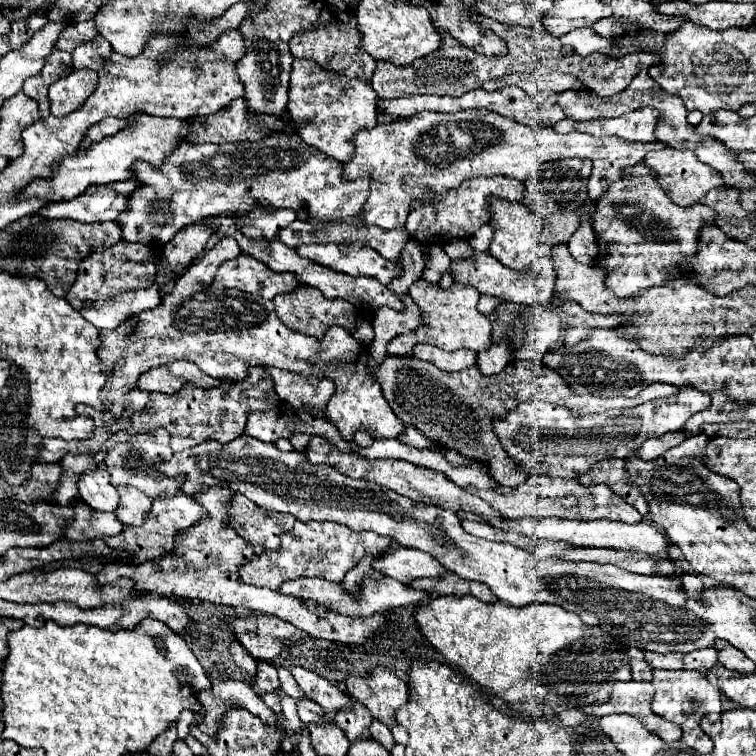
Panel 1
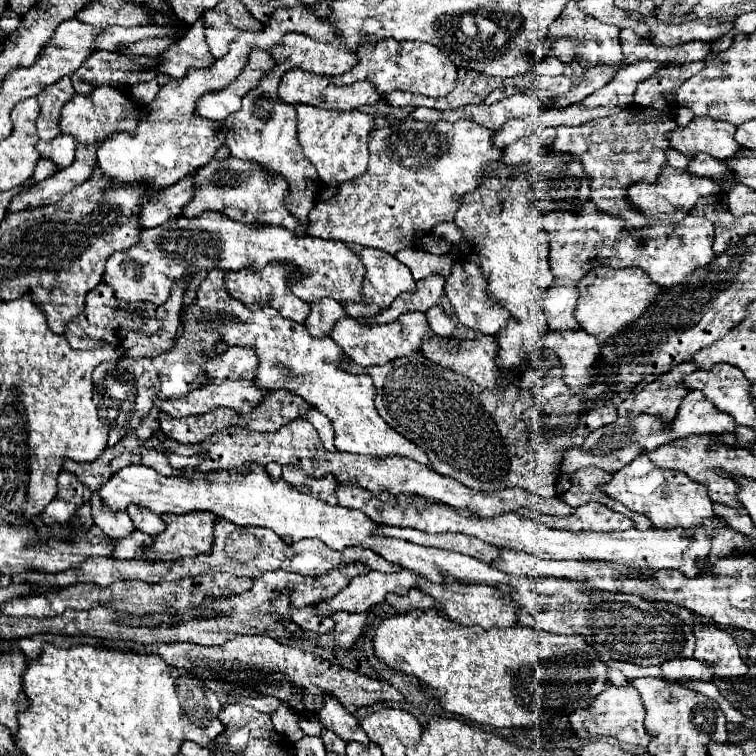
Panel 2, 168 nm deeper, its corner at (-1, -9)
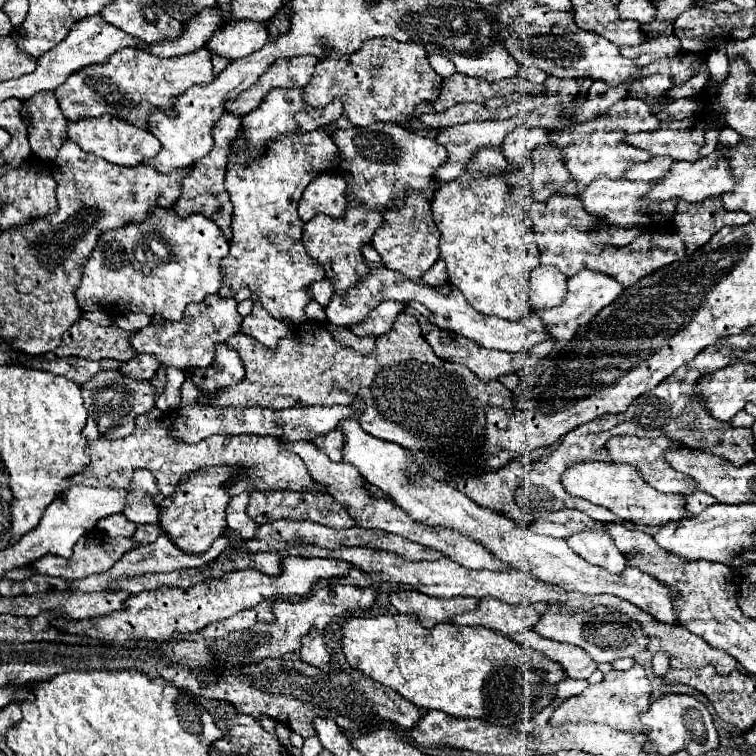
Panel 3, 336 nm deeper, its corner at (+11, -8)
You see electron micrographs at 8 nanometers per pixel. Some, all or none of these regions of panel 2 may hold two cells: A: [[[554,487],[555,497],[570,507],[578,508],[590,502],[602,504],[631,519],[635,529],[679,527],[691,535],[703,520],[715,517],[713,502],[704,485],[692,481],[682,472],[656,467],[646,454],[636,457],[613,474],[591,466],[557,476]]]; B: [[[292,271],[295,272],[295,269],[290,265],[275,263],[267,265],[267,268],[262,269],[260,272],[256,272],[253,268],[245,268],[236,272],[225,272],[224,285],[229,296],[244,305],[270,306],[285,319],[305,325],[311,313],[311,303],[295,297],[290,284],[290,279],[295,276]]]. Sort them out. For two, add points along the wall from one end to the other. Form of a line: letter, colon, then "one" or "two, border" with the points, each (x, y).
A: two, border (613, 474), (600, 486), (600, 489), (631, 510), (643, 514), (652, 525)
B: one

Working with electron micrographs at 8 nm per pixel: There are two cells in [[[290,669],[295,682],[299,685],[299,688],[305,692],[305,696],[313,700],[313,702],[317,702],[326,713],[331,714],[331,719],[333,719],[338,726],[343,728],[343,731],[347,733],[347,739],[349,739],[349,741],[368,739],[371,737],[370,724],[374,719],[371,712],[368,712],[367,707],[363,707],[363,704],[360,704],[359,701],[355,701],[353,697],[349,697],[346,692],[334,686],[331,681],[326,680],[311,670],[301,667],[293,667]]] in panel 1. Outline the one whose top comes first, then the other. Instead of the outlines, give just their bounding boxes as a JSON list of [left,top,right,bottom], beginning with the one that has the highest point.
[[290,667,352,713],[331,697,374,741]]

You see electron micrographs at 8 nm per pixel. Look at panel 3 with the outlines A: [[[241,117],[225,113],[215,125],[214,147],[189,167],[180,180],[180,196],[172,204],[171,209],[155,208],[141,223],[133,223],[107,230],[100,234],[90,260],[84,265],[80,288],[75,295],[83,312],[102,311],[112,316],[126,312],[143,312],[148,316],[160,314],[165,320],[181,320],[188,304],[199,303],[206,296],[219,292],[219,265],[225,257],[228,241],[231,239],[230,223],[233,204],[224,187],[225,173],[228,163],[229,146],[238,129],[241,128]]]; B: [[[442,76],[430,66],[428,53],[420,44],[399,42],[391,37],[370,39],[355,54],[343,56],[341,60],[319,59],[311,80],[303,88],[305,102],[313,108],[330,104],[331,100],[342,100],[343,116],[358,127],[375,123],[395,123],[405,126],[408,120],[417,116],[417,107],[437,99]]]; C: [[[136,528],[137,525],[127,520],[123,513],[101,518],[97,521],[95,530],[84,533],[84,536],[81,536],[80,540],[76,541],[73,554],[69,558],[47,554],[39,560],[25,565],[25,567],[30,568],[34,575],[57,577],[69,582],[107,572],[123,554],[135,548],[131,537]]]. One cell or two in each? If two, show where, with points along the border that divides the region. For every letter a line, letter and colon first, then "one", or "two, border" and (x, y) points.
A: two, border (171, 208), (179, 217), (192, 212), (205, 215), (221, 229), (227, 241)
B: one
C: two, border (95, 530), (110, 537), (118, 535), (130, 537)

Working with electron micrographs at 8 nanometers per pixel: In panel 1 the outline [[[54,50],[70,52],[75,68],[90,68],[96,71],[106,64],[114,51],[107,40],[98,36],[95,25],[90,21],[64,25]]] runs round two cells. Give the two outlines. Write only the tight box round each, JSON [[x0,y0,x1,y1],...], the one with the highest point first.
[[54,22,98,52],[71,36,113,71]]

